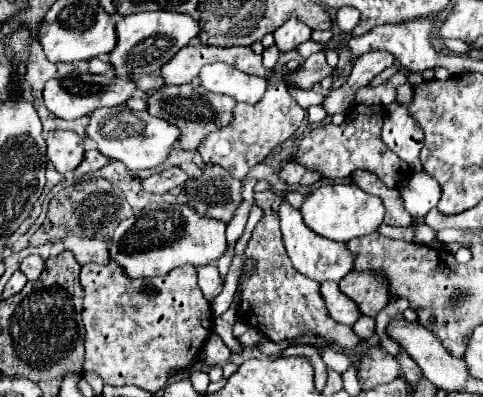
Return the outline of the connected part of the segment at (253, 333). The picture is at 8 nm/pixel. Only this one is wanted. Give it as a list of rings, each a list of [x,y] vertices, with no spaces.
[[[250,327],[238,341],[240,341],[244,347],[254,347],[254,345],[256,345],[258,341],[262,341],[262,339],[264,339],[264,335],[262,335],[260,331],[256,331],[256,329]]]

